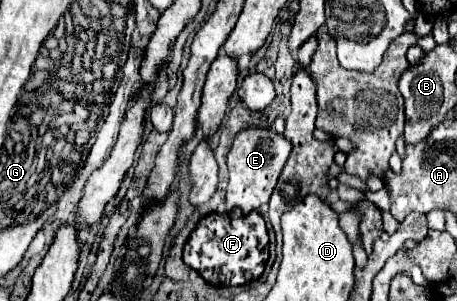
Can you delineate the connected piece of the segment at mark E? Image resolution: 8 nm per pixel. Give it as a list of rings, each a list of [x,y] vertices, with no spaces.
[[[245,129],[235,137],[235,143],[227,155],[229,165],[229,187],[227,187],[227,211],[239,207],[245,215],[265,205],[275,189],[275,181],[279,179],[279,171],[283,169],[283,161],[287,161],[291,153],[291,143],[277,135],[275,131],[257,131]]]

